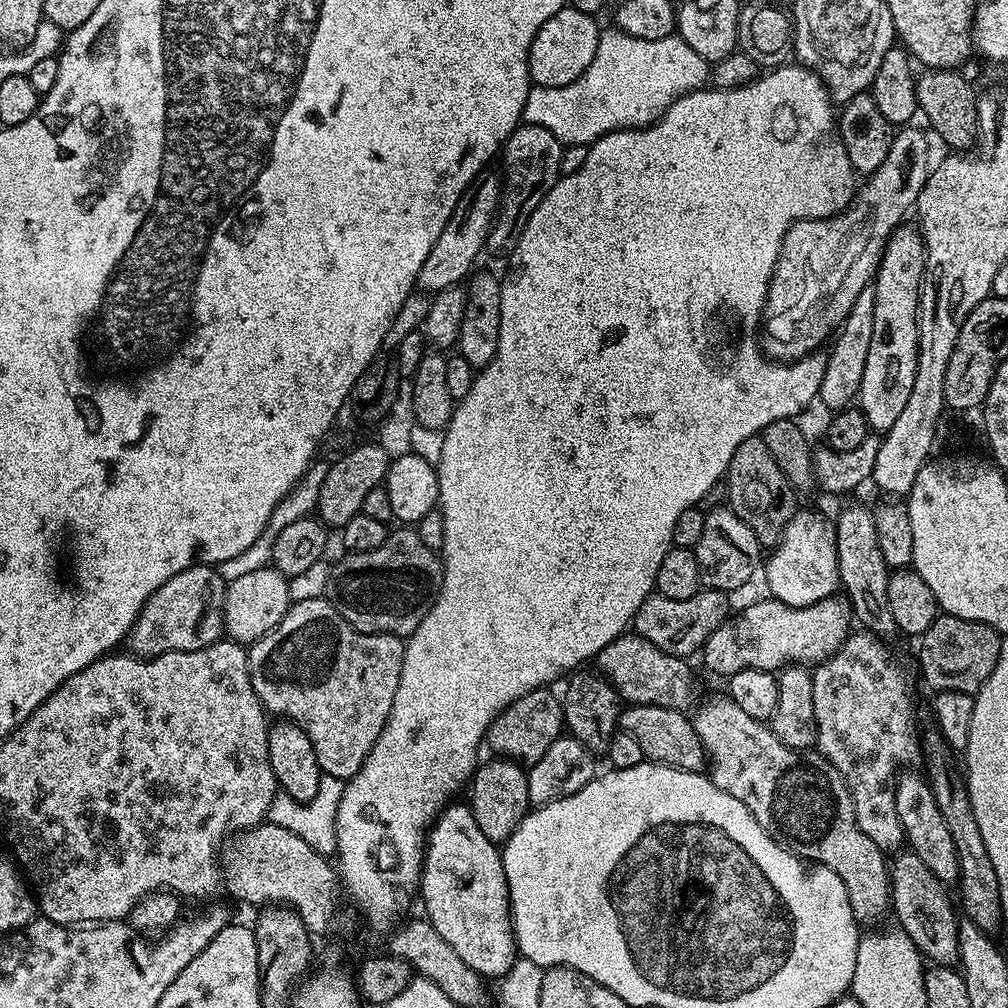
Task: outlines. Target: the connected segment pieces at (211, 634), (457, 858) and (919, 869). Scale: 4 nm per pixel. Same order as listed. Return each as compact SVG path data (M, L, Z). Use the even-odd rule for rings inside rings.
M197 562L191 564L186 570L174 574L174 578L170 578L165 584L158 586L158 590L154 590L152 597L142 606L134 626L127 634L127 651L134 656L151 658L161 656L167 652L189 652L215 644L217 640L225 635L224 610L221 597L217 593L215 596L211 592L211 588L220 590L225 587L225 584L226 582L220 571L210 564Z
M449 803L432 821L426 833L426 851L420 869L418 896L424 899L423 915L432 923L434 930L438 930L438 934L442 934L446 942L450 942L450 946L458 953L458 958L462 958L462 962L466 962L470 970L474 970L482 978L502 978L518 959L502 852L497 845L490 843L482 830L478 830L478 822L474 822L471 807L467 803L456 803Z
M900 850L893 856L896 857L893 860L891 857L890 860L890 908L893 913L896 911L896 920L900 923L897 924L899 931L905 932L908 939L916 945L916 950L921 957L929 961L932 959L933 965L955 965L960 958L958 912L954 907L953 897L952 900L948 897L949 889L941 880L934 878L934 874L930 874L930 869L922 862L922 858L918 858L918 854L914 854L911 850Z

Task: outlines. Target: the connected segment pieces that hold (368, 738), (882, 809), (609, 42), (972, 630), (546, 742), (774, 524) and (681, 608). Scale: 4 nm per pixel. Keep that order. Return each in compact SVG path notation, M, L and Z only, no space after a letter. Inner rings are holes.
M326 598L320 600L300 600L289 607L287 614L282 618L282 622L273 632L267 632L261 640L255 640L247 649L248 653L248 673L254 694L260 700L260 705L264 707L265 713L271 714L276 718L287 717L291 723L298 725L310 738L314 746L314 754L318 758L318 766L321 773L326 776L333 776L342 781L349 781L354 774L360 772L360 767L366 762L374 742L382 734L382 730L388 721L390 706L394 706L394 694L398 690L398 678L402 674L402 662L404 661L405 641L398 636L392 636L388 632L359 632L358 629L346 623L342 614Z
M856 630L849 635L844 644L839 648L832 657L825 660L822 664L815 665L812 672L812 685L814 686L814 718L816 719L816 748L820 755L825 756L829 762L838 770L838 774L842 774L842 778L846 782L846 786L852 795L854 802L854 810L856 811L856 821L862 830L862 834L866 834L866 838L870 838L870 842L874 842L881 850L896 850L905 843L904 831L898 822L898 810L894 806L894 798L896 797L896 778L901 771L902 766L908 766L911 760L919 761L922 753L920 751L921 737L916 736L916 720L912 717L912 696L908 693L908 684L904 681L904 676L900 673L898 665L892 661L892 656L888 653L888 648L881 637L867 631Z
M619 30L605 31L588 69L579 78L560 88L533 87L524 103L522 116L527 123L537 124L538 127L553 132L561 145L588 146L609 132L631 130L653 123L673 100L689 89L699 89L703 85L700 83L703 80L705 83L709 76L709 61L702 59L679 35L663 36L660 40L643 40Z
M947 614L937 615L936 621L918 640L920 672L932 690L958 690L975 694L980 691L986 678L990 678L994 666L998 666L1001 639L1001 633L982 622Z
M547 687L533 688L530 694L520 696L513 704L508 704L496 716L496 721L488 728L487 747L492 747L497 757L517 761L531 766L550 750L550 746L565 731L564 709L561 701Z
M751 436L738 446L738 450L734 450L734 458L730 458L726 473L726 487L727 507L731 508L738 518L742 518L742 522L746 522L750 530L754 530L761 546L768 550L775 548L780 543L790 518L798 511L798 496L782 474L778 462L774 462L770 450L766 450L760 436Z
M701 590L694 594L694 598L681 600L653 594L646 598L646 602L642 602L636 612L635 635L646 638L646 642L654 642L658 650L671 656L691 657L691 652L699 653L710 634L714 634L714 630L718 630L718 626L722 626L728 619L728 600L729 597L725 593L711 590Z

